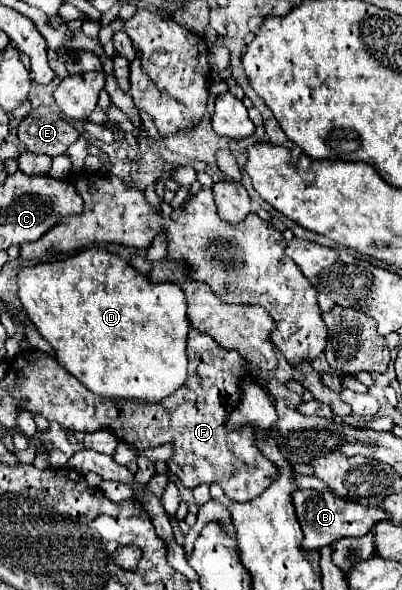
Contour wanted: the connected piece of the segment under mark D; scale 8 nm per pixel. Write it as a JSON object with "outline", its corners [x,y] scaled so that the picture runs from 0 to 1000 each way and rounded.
{"outline":[[[254,417],[209,424],[164,441],[55,454],[40,478],[60,529],[104,573],[124,580],[139,610],[219,661],[249,671],[393,681],[463,647],[463,569],[473,549],[463,539],[463,505],[438,481],[383,481],[294,431],[279,431]]]}

